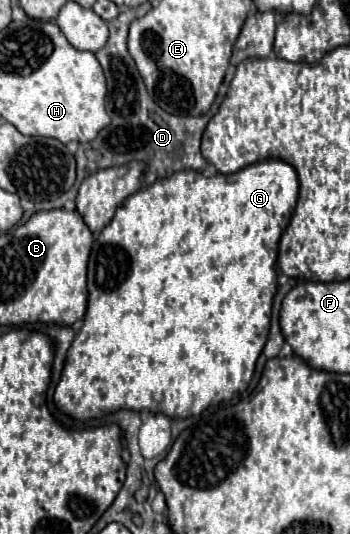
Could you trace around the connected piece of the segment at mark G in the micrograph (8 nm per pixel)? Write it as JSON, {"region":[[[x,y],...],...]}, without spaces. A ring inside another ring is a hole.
{"region":[[[268,158],[250,164],[234,174],[216,174],[212,178],[196,170],[182,170],[172,174],[170,178],[156,180],[154,184],[140,188],[136,194],[128,196],[118,206],[112,222],[100,232],[100,236],[92,246],[92,254],[88,262],[88,310],[84,316],[84,326],[80,328],[80,332],[76,334],[68,350],[66,366],[54,392],[56,406],[78,420],[100,418],[120,408],[138,410],[138,412],[140,410],[162,412],[170,418],[188,418],[192,414],[200,414],[212,404],[230,400],[238,390],[244,392],[254,376],[256,360],[262,354],[262,348],[268,340],[272,300],[278,290],[278,280],[276,280],[278,242],[294,212],[298,200],[298,186],[300,186],[298,174],[288,162],[278,158]]]}

